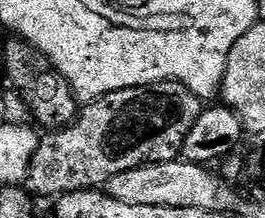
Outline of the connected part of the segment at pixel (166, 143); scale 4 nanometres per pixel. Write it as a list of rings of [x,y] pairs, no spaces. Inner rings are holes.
[[[157,81],[151,85],[128,87],[124,91],[112,91],[100,99],[81,106],[77,119],[66,129],[47,132],[32,155],[32,163],[26,172],[25,188],[35,198],[50,197],[57,199],[66,193],[75,193],[81,189],[98,189],[108,183],[112,175],[120,171],[132,171],[148,163],[168,163],[182,157],[184,139],[196,123],[204,108],[203,98],[197,97],[188,87],[179,81]]]

